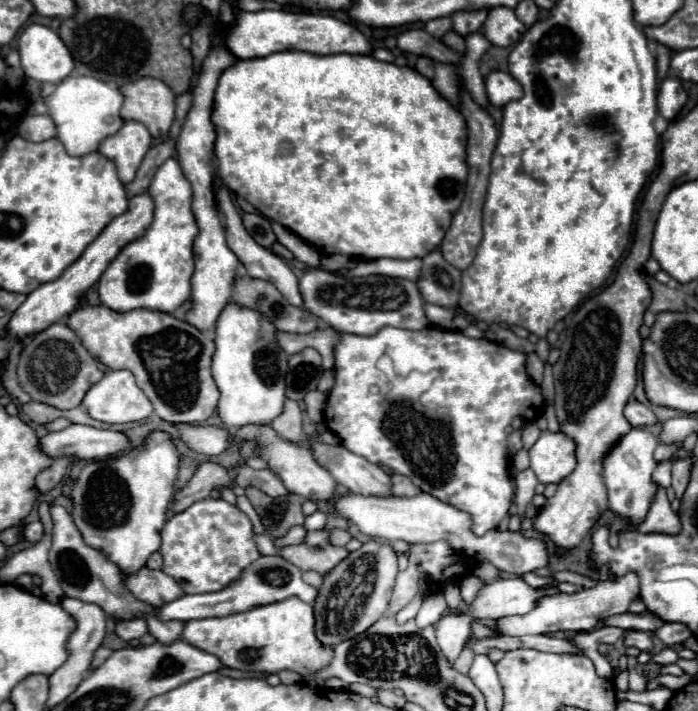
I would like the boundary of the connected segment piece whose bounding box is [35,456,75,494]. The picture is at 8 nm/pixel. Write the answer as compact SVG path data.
M65 456L65 458L55 460L49 468L41 470L41 472L37 474L37 478L35 478L37 490L39 490L41 494L45 494L45 492L49 492L53 486L61 484L63 476L67 474L67 466L69 466L69 462L73 462L73 460L75 460L73 456Z

